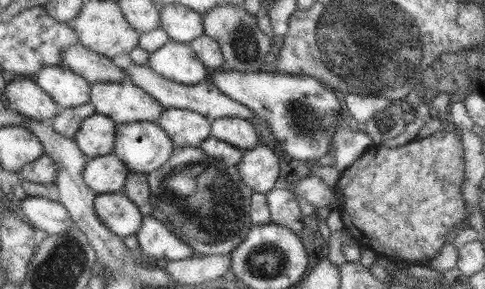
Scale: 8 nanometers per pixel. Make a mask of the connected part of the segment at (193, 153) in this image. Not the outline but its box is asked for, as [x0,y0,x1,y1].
[146,147,252,256]

